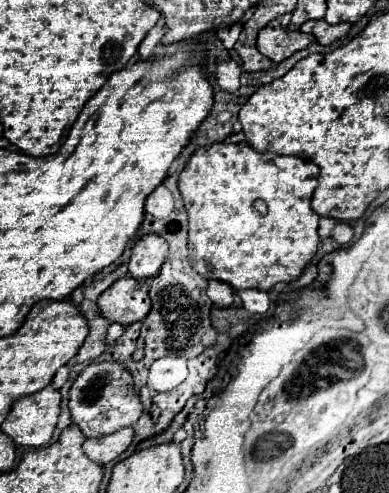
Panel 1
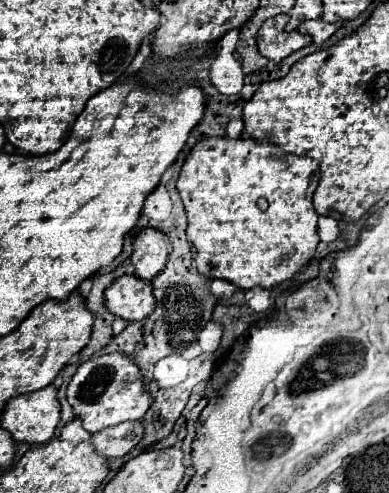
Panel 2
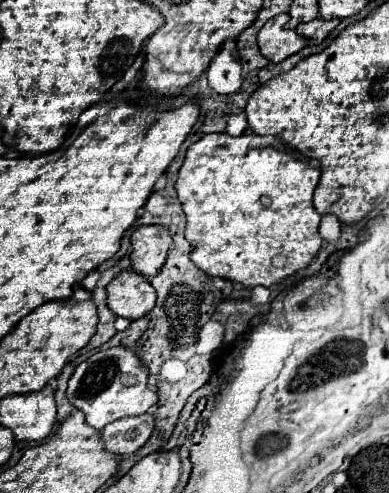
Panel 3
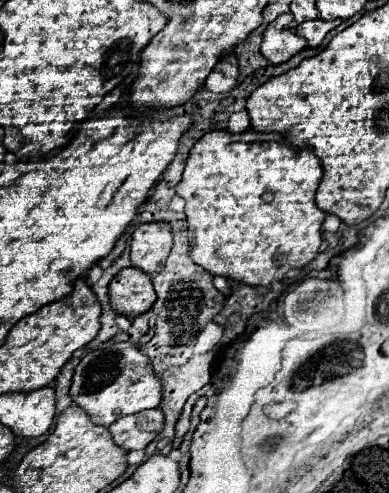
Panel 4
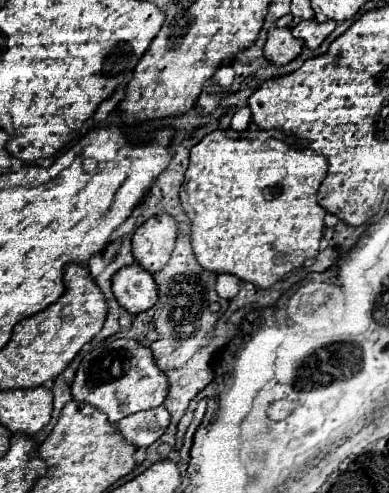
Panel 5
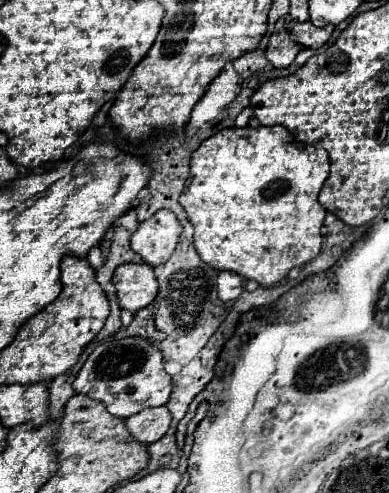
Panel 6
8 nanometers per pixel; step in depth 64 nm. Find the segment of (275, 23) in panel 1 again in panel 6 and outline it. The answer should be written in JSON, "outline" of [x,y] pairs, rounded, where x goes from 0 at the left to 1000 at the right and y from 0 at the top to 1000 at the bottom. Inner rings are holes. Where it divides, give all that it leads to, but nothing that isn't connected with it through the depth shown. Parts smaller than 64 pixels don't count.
{"outline":[[[704,65],[684,97],[684,118],[699,130],[699,138],[740,138],[771,101],[776,97],[746,81],[740,65],[715,65],[715,69]]]}

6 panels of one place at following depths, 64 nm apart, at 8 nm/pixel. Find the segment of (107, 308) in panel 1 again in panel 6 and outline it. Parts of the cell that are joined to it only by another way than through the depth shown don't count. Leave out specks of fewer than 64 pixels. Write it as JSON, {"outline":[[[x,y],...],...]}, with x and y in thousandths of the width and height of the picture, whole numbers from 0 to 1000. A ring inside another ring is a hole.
{"outline":[[[329,531],[298,544],[293,576],[303,588],[308,621],[334,633],[380,621],[406,596],[406,568],[396,560],[396,544],[375,531]]]}

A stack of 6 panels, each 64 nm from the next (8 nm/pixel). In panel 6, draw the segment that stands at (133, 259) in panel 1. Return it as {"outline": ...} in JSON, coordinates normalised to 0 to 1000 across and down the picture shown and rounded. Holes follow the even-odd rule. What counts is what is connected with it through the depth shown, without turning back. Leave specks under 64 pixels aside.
{"outline":[[[406,426],[396,438],[355,454],[355,467],[334,483],[339,507],[365,519],[391,544],[422,535],[468,479],[468,454],[437,426]]]}

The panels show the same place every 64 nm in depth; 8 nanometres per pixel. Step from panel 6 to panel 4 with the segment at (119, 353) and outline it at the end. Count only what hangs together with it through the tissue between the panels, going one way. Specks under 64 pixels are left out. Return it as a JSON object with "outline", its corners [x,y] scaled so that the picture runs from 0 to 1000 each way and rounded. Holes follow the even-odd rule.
{"outline":[[[303,694],[288,706],[226,714],[195,742],[185,783],[185,815],[216,824],[231,848],[257,864],[283,864],[319,840],[350,840],[401,828],[416,811],[416,771],[401,763],[386,726],[339,694]]]}

